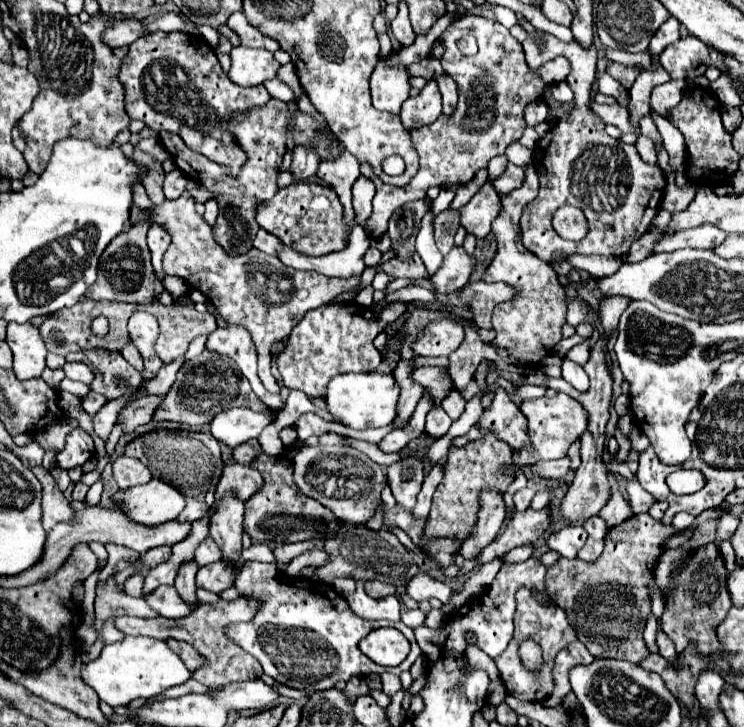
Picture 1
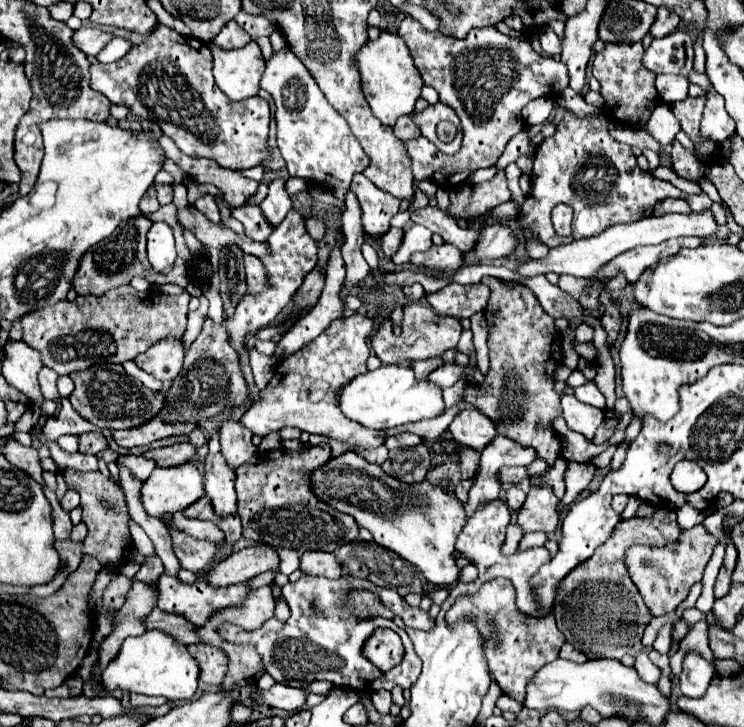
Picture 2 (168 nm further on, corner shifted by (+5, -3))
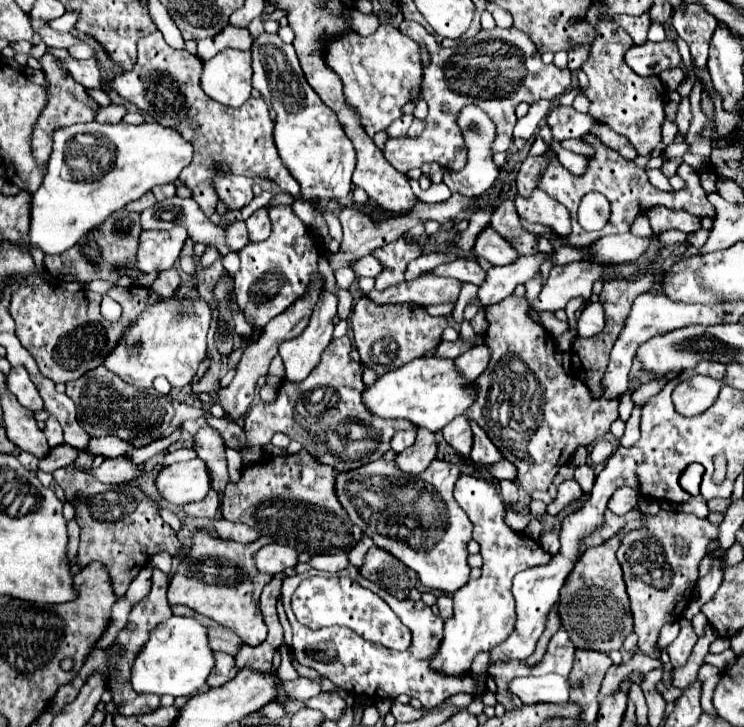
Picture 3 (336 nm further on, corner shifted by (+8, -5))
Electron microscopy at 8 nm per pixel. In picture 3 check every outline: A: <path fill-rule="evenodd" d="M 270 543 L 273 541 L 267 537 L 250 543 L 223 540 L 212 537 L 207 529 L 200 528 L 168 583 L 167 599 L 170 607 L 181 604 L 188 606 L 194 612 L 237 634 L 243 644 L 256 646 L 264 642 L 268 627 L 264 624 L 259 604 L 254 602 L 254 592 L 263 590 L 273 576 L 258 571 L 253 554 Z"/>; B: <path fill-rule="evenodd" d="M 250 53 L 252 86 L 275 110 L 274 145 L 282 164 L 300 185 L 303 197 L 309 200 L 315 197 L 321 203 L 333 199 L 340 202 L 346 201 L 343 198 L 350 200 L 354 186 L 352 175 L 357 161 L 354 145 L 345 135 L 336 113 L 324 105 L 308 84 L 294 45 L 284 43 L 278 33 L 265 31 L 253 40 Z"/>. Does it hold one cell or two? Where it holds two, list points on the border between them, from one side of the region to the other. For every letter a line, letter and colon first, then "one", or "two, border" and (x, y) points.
A: one
B: one

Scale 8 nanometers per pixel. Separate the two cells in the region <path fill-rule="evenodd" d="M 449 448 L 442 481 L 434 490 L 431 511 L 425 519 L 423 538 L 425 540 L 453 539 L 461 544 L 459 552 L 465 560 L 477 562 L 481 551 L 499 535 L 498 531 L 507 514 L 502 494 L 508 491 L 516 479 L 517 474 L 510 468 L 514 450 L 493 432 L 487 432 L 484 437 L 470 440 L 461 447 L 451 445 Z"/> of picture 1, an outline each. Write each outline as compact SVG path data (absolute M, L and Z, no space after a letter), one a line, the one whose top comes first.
M493 432L461 447L451 445L449 448L442 481L434 490L431 511L425 519L423 538L449 538L462 544L474 532L481 509L480 495L485 488L496 488L502 495L514 483L517 474L510 468L514 450Z
M485 488L480 495L480 511L474 532L464 540L459 552L465 560L477 562L481 551L499 535L502 522L507 514L504 499L496 488Z

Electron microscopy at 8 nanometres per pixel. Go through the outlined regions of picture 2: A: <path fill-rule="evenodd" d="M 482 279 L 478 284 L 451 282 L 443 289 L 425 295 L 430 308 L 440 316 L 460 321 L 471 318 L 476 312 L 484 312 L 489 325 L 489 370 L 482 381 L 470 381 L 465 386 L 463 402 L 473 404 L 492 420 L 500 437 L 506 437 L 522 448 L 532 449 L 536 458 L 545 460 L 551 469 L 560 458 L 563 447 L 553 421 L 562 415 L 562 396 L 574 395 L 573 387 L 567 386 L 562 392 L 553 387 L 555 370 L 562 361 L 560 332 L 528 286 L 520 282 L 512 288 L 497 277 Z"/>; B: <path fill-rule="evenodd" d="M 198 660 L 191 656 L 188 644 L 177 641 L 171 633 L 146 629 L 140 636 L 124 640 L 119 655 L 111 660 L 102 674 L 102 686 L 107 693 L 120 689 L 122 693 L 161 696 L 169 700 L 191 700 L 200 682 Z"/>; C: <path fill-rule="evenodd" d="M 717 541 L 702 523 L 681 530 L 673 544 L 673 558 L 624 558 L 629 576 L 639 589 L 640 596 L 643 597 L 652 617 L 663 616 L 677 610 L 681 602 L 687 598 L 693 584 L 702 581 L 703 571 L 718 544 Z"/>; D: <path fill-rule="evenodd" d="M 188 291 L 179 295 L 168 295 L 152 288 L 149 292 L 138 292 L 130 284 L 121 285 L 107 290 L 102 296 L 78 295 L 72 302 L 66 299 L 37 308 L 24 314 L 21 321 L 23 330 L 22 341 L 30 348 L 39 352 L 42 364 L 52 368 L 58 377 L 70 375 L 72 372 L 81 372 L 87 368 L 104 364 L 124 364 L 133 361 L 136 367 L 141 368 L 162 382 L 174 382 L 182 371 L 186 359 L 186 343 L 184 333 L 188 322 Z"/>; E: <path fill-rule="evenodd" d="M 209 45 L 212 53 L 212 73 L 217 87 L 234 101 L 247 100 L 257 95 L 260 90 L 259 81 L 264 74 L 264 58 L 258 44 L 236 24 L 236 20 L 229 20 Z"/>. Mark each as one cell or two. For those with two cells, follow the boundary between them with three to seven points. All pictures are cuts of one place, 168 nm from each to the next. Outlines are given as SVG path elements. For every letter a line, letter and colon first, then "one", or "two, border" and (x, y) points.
A: two, border (480, 282), (489, 291), (484, 311)
B: one
C: one
D: two, border (182, 336), (163, 336), (145, 351), (140, 352), (133, 360)
E: two, border (251, 41), (229, 49), (212, 43)

